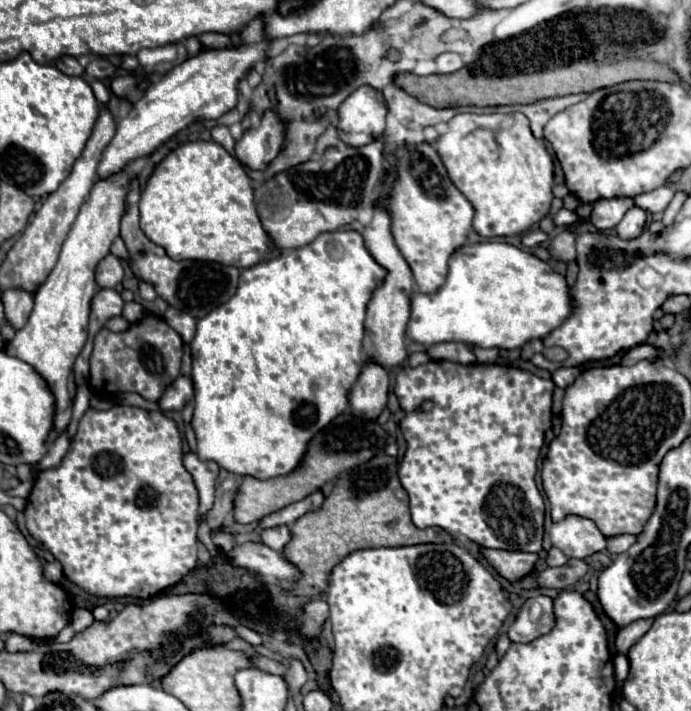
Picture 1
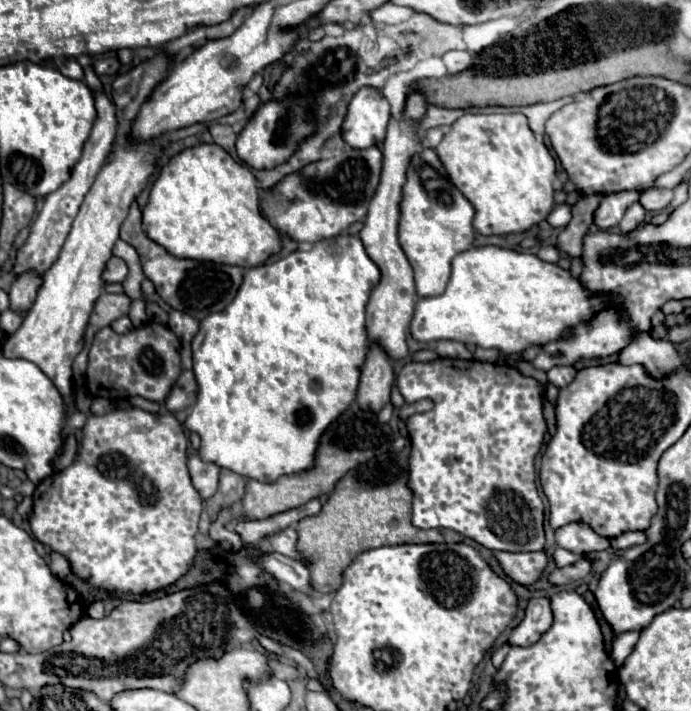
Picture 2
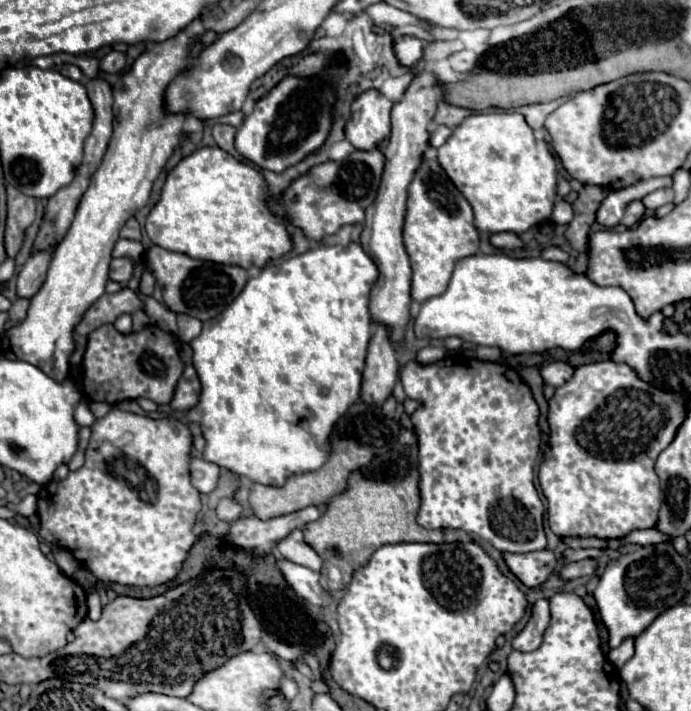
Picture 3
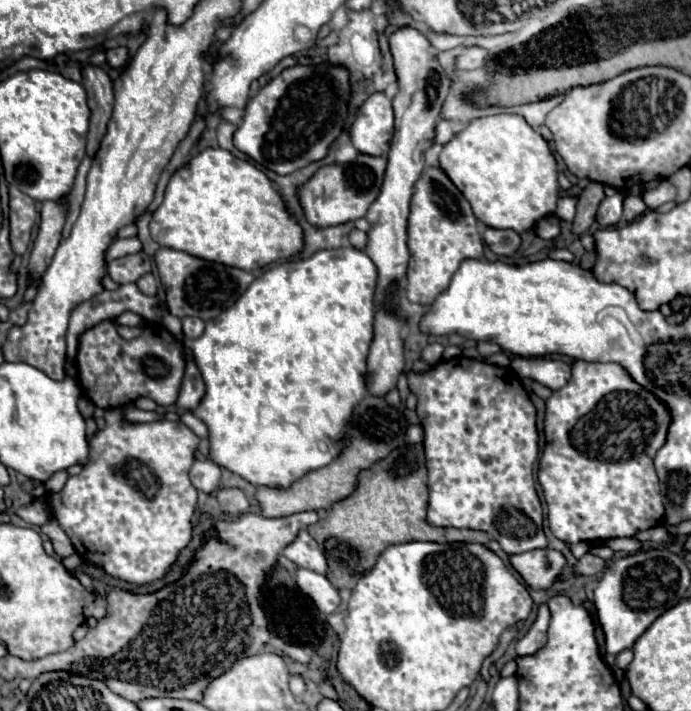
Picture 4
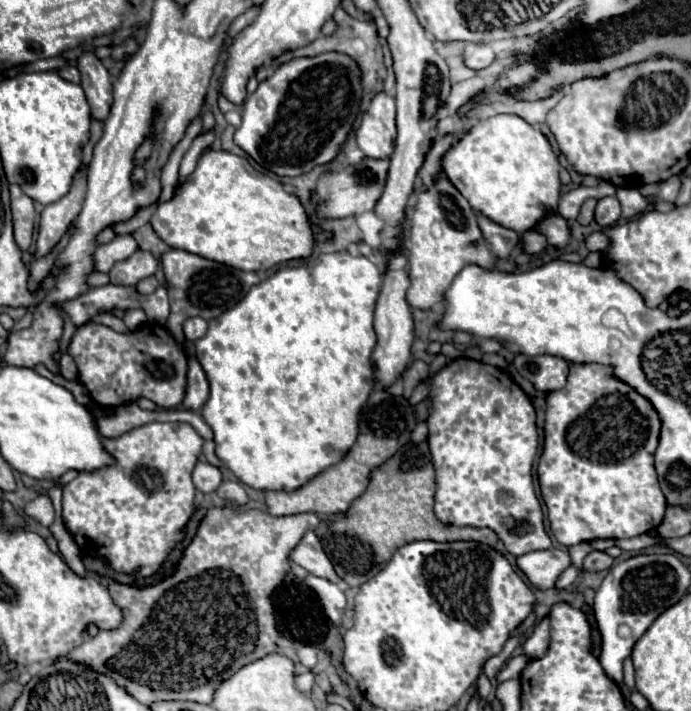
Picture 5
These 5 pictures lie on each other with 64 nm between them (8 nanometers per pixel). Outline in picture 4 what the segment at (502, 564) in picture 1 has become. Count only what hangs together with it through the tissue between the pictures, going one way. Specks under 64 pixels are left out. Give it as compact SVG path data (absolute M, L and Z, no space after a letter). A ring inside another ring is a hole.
M552 548L516 554L510 558L510 562L526 580L526 584L534 590L548 590L566 566L564 554Z

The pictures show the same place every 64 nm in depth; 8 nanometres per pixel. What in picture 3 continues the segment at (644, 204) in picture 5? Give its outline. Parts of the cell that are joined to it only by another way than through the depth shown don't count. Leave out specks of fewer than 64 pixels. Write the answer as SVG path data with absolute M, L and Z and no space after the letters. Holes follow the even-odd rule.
M640 200L630 202L630 204L626 206L626 212L624 212L622 224L624 224L624 226L628 226L628 228L630 228L630 226L634 226L634 224L638 224L638 222L642 220L644 212L646 212L646 208L644 208L644 204L642 204Z

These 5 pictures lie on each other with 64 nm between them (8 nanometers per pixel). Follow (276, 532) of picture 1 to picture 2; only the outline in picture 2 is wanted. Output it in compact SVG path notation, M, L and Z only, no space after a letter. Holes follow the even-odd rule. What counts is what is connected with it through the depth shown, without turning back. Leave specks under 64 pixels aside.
M286 528L286 530L270 536L270 542L272 542L276 552L280 552L284 556L290 556L290 558L294 558L302 564L308 564L304 554L298 550L298 532L294 528Z

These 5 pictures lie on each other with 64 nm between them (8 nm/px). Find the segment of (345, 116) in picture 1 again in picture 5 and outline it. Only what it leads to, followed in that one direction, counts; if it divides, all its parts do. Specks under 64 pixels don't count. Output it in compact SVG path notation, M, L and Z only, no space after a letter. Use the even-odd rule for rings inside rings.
M380 92L372 100L370 110L364 114L360 128L356 130L356 142L368 158L390 158L394 154L396 136L396 108L394 98Z

